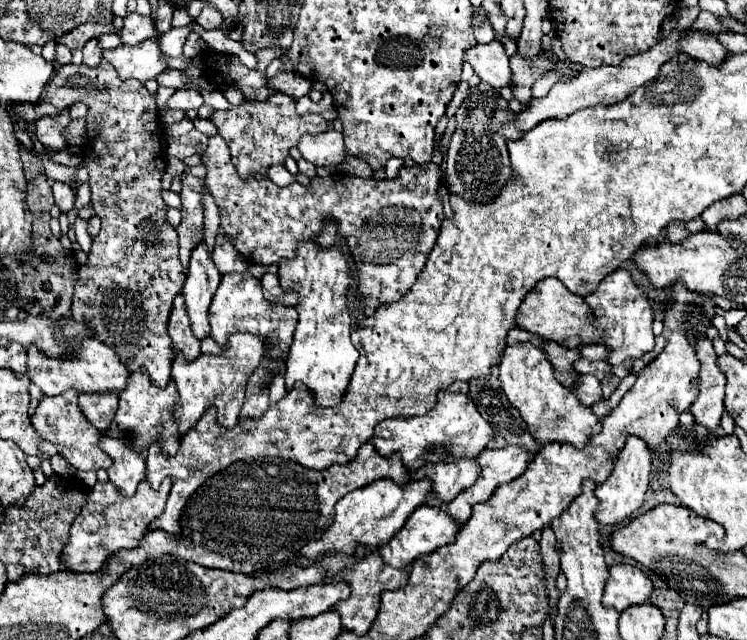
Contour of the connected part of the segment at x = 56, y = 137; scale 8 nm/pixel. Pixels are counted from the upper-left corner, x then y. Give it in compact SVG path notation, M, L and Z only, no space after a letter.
M40 118L36 122L36 138L52 150L62 150L66 140L62 136L64 128L70 124L70 118Z

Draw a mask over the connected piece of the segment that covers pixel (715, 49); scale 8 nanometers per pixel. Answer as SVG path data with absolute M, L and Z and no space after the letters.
M688 34L682 38L682 52L690 54L694 60L704 60L710 66L720 66L730 52L716 40L716 36L708 34Z

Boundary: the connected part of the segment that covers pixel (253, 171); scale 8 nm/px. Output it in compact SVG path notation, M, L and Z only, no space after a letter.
M274 94L266 102L238 106L232 110L218 110L212 114L210 120L218 128L218 134L226 140L240 178L254 178L256 174L268 176L272 166L284 166L290 148L294 148L304 134L320 134L328 128L320 114L296 114L294 102L296 100L292 96Z

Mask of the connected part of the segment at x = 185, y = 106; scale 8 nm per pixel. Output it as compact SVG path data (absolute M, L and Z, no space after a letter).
M176 90L168 100L168 108L172 110L196 110L202 106L202 96L198 90Z

